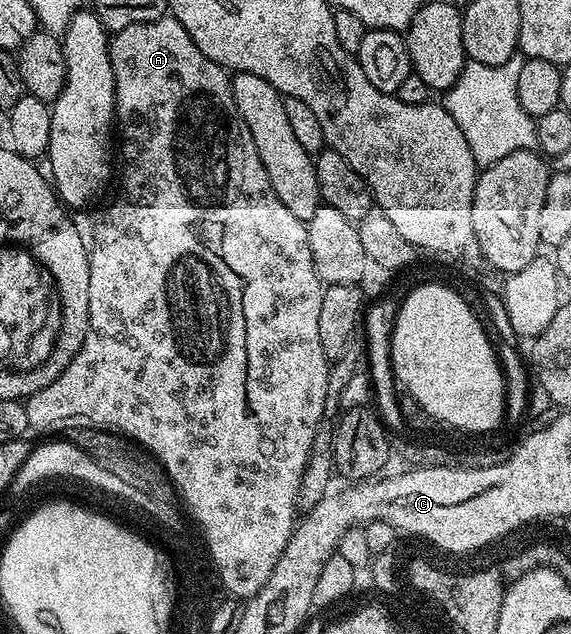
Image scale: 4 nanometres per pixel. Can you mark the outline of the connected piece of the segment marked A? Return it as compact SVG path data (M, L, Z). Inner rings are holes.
M164 17L141 25L129 25L126 29L114 32L110 36L109 42L111 45L113 77L115 78L115 123L117 124L118 138L119 135L123 138L123 180L119 183L119 196L104 209L103 216L100 217L99 224L95 227L95 244L92 242L89 247L91 256L89 325L91 328L87 331L83 348L79 350L77 357L73 357L73 361L69 361L69 365L60 373L57 381L45 385L45 389L33 393L25 400L27 425L32 432L67 431L70 427L73 427L72 429L95 428L118 433L127 439L128 437L136 439L144 447L140 447L144 452L150 453L158 460L159 466L163 468L166 477L174 483L176 492L181 496L182 502L184 504L187 502L192 517L199 522L199 527L203 530L201 539L205 544L206 554L209 556L211 563L215 562L215 567L219 570L219 579L223 582L224 589L228 591L227 595L239 601L246 601L253 598L262 589L265 581L269 581L269 573L273 573L273 565L277 565L277 561L289 541L291 532L297 526L295 511L297 512L299 507L301 481L311 456L315 434L319 432L319 428L325 419L323 410L325 409L325 397L327 396L327 372L329 370L329 353L321 345L321 301L323 300L325 285L317 277L317 269L313 265L313 253L309 249L307 224L304 220L293 217L293 213L289 213L289 209L285 209L285 205L281 205L281 197L277 197L277 193L269 181L269 173L265 173L265 165L261 165L257 145L253 145L253 137L249 133L241 113L237 113L237 105L233 101L231 79L228 72L220 67L218 63L214 63L209 57L205 57L205 53L201 53L201 49L197 49L193 37L189 37L189 33L185 33L185 29L179 25L174 17Z

